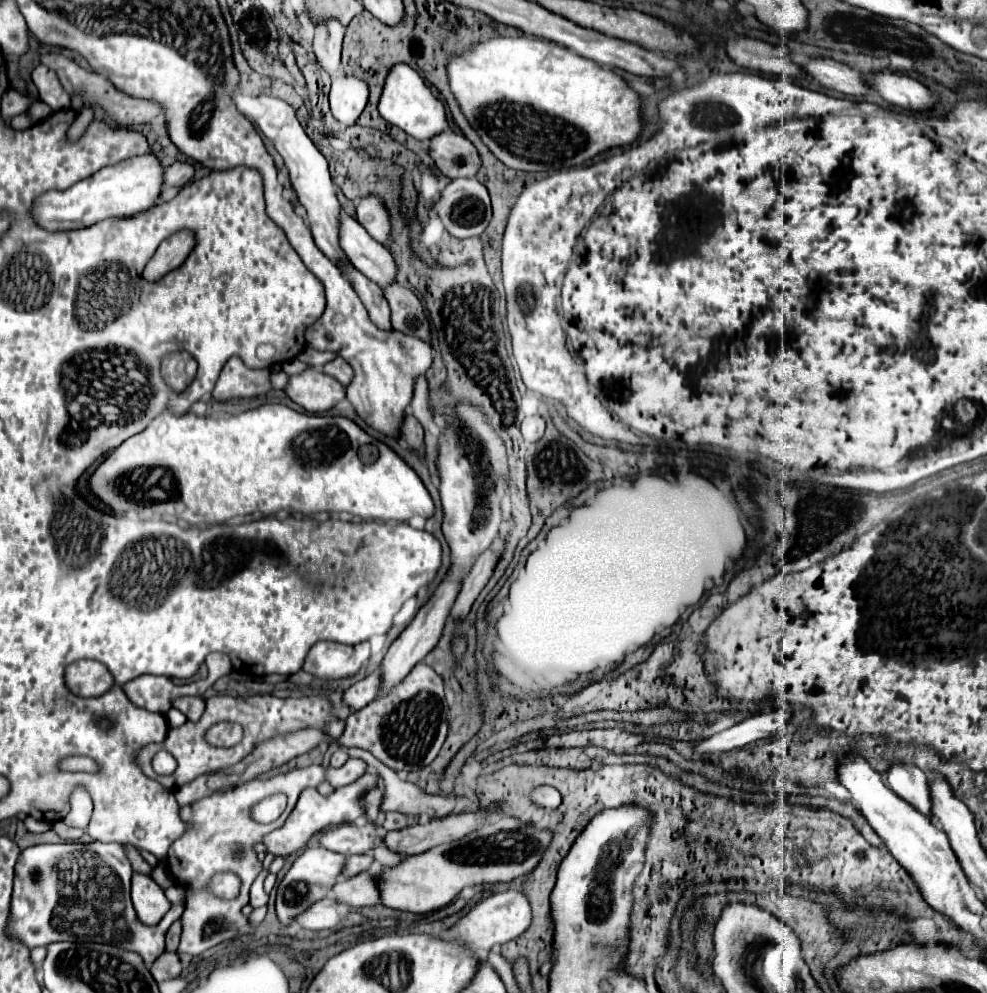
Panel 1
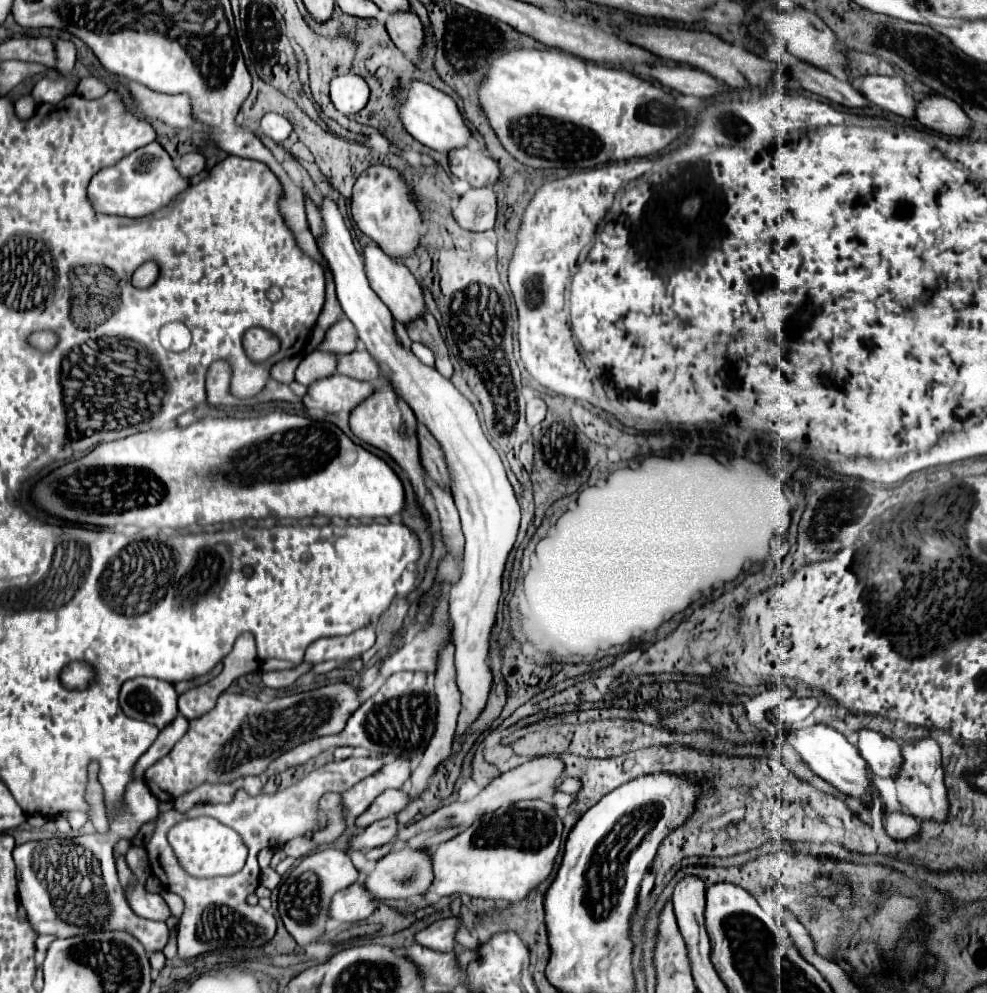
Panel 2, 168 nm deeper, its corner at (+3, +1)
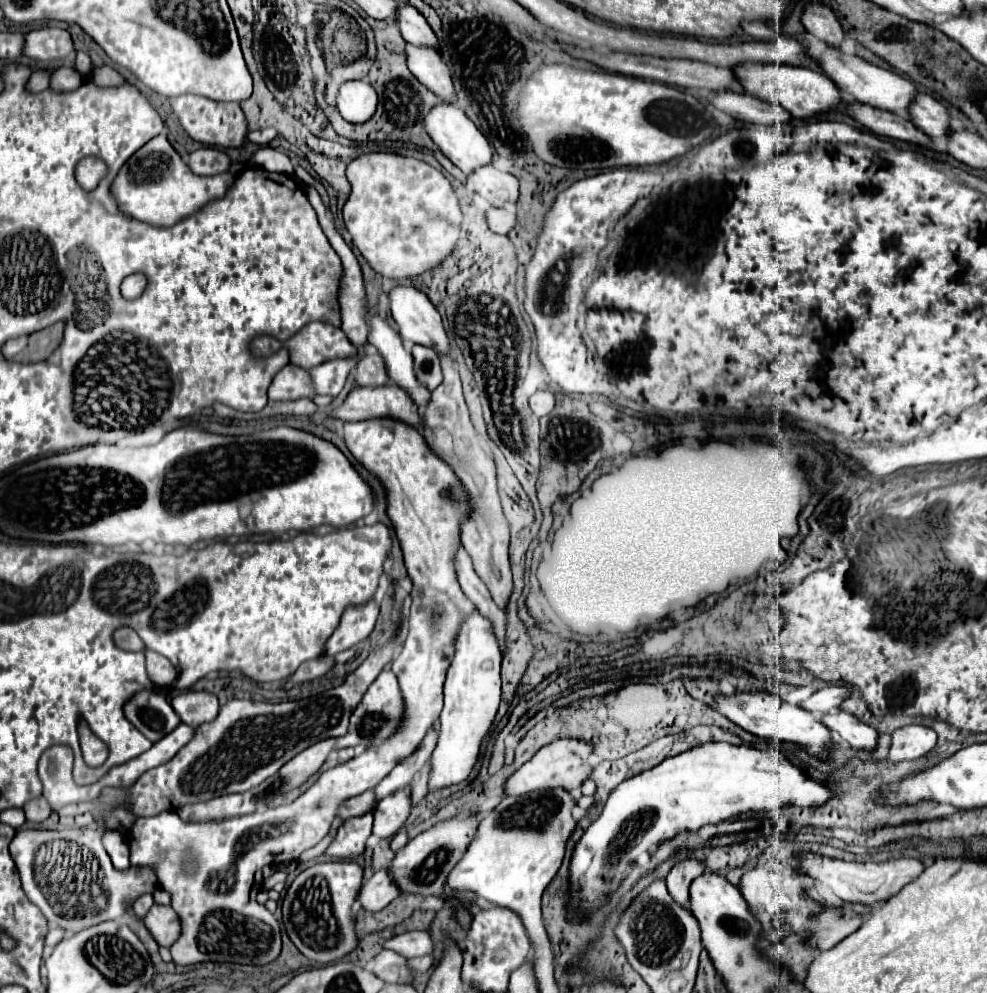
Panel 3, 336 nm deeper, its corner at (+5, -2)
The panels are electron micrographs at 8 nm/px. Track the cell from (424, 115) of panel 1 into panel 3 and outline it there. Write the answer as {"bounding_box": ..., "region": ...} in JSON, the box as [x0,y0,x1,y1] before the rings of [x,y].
{"bounding_box":[424,105,492,173],"region":[[[438,105],[424,117],[424,127],[440,151],[464,173],[472,173],[478,167],[492,163],[492,147],[478,127],[456,107],[456,105]]]}

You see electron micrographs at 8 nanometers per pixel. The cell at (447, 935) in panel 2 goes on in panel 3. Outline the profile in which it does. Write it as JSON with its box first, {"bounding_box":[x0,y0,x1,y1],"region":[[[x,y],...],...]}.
{"bounding_box":[382,931,432,959],"region":[[[410,931],[402,935],[394,935],[382,943],[382,949],[390,949],[406,959],[422,957],[432,953],[432,941],[426,931]]]}

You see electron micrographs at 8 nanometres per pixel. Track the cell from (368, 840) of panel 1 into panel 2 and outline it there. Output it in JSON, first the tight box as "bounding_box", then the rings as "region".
{"bounding_box":[348,818,396,850],"region":[[[384,818],[352,836],[348,840],[348,850],[368,850],[384,846],[394,838],[396,838],[396,818]]]}

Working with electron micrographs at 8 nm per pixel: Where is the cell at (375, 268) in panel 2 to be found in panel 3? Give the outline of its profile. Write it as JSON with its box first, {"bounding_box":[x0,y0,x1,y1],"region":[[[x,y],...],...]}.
{"bounding_box":[390,287,452,355],"region":[[[414,287],[392,289],[390,291],[390,311],[398,325],[398,333],[406,343],[418,343],[418,345],[432,347],[438,355],[452,355],[452,345],[446,335],[446,329],[442,325],[442,317],[422,291],[414,289]]]}

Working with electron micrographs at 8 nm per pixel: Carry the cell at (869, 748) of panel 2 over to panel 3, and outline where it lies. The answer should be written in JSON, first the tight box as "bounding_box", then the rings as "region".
{"bounding_box":[822,713,878,749],"region":[[[850,713],[824,715],[822,723],[832,731],[836,731],[844,741],[848,741],[856,749],[874,749],[878,741],[878,731]]]}

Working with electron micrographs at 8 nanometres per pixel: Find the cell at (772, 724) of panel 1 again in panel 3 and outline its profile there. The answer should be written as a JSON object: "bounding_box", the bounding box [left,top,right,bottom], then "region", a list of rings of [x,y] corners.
{"bounding_box":[802,685,850,713],"region":[[[828,685],[820,691],[816,691],[808,701],[802,703],[802,709],[806,707],[812,713],[834,713],[840,709],[842,701],[850,697],[850,689],[844,685]]]}

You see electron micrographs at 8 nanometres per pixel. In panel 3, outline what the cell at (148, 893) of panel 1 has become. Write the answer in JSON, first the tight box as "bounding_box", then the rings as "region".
{"bounding_box":[144,905,180,947],"region":[[[152,905],[144,925],[160,947],[172,947],[180,937],[180,917],[172,907]]]}

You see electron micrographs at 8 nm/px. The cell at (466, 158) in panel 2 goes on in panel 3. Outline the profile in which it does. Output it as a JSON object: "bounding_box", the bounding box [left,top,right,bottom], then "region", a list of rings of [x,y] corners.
{"bounding_box":[472,165,518,207],"region":[[[494,165],[476,169],[472,173],[476,193],[486,199],[492,207],[504,207],[518,201],[518,179],[510,173],[498,171]]]}

